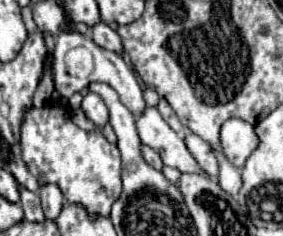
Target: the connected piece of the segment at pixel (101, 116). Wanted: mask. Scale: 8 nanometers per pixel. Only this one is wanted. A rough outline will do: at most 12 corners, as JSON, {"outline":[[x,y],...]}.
{"outline":[[89,92],[81,104],[91,122],[103,126],[109,118],[101,96]]}

